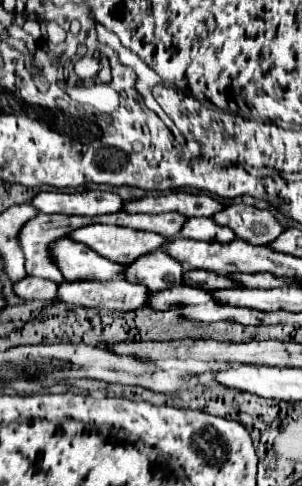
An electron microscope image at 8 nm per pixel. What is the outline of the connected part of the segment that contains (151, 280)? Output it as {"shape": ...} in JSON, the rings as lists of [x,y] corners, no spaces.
{"shape":[[[153,251],[151,255],[141,255],[137,263],[125,265],[125,279],[141,283],[151,291],[169,289],[183,283],[183,265],[163,251]]]}

